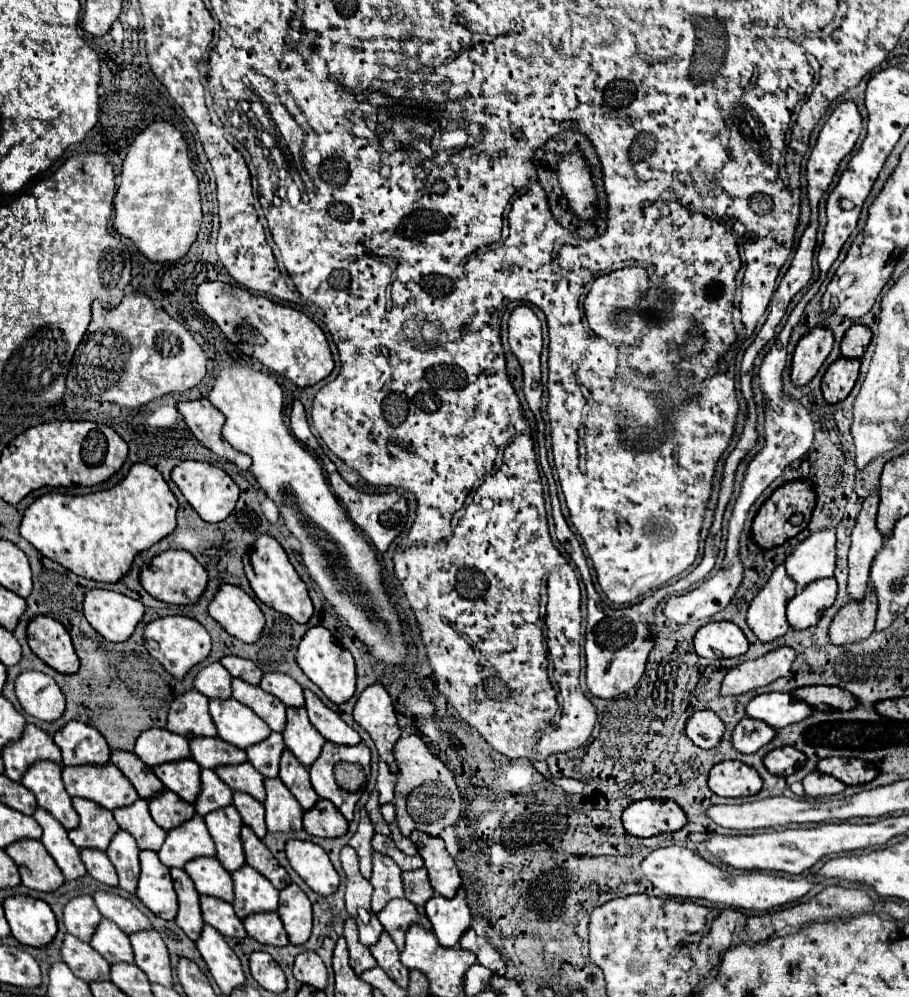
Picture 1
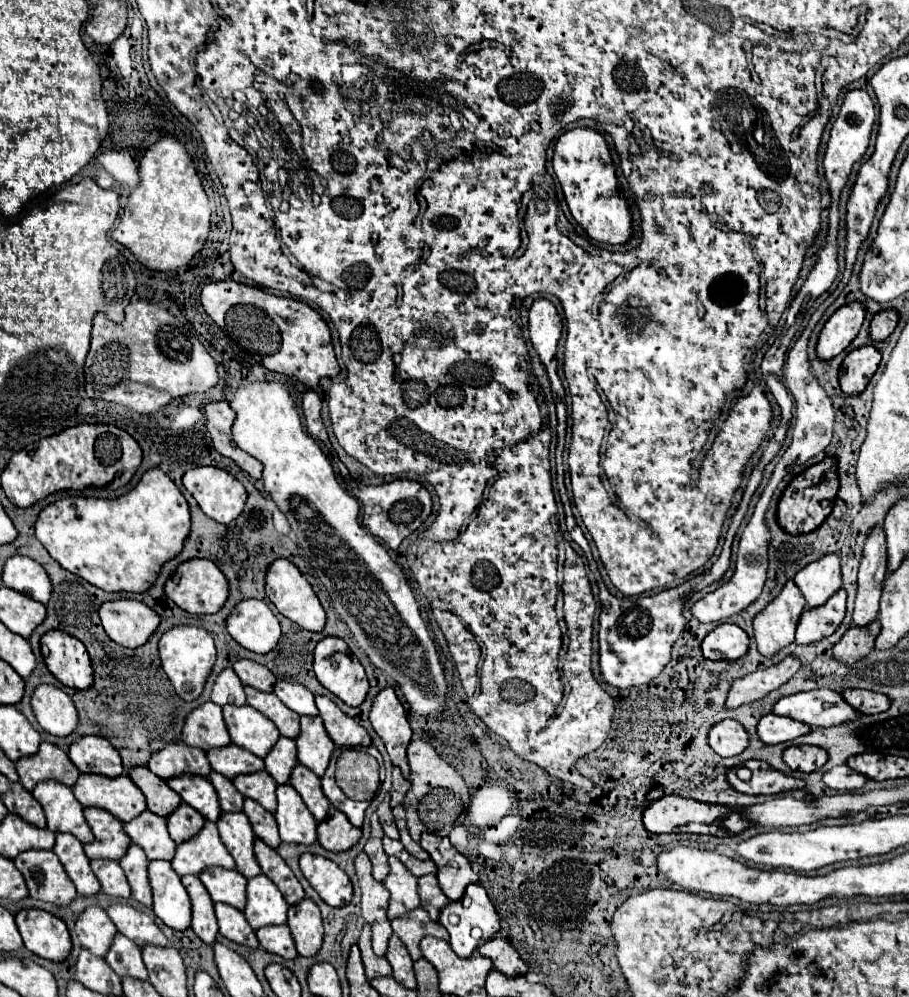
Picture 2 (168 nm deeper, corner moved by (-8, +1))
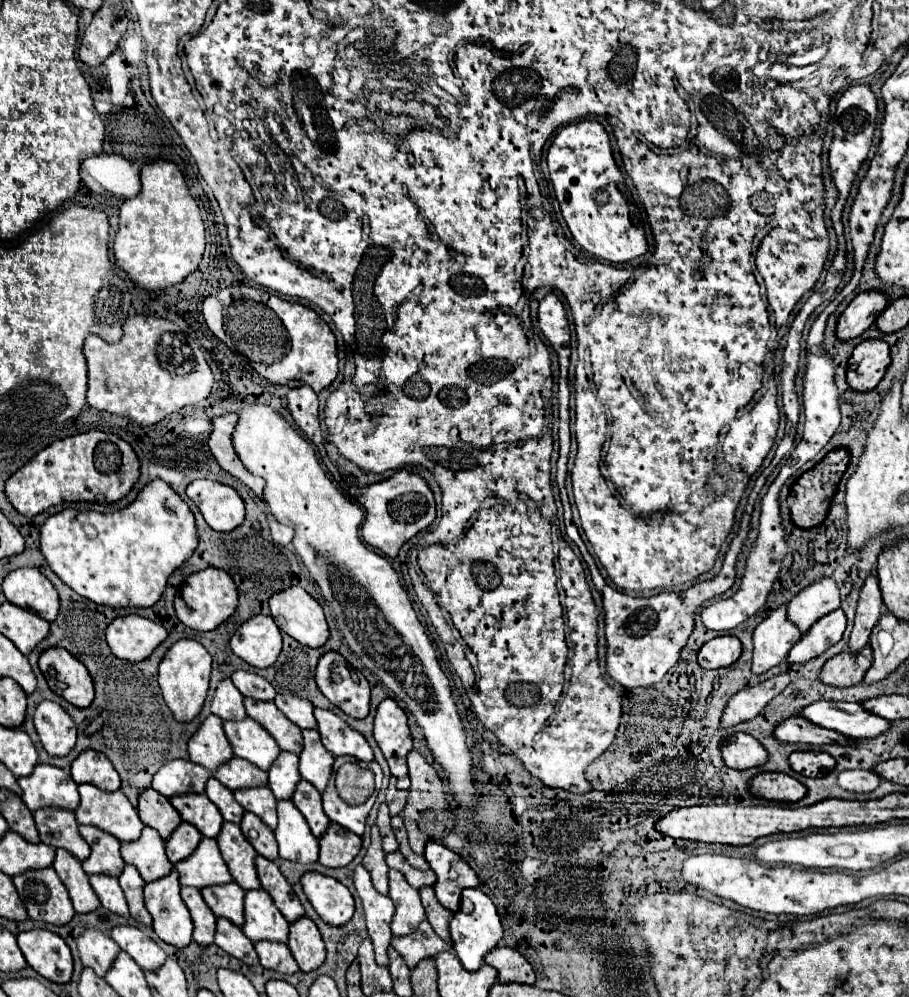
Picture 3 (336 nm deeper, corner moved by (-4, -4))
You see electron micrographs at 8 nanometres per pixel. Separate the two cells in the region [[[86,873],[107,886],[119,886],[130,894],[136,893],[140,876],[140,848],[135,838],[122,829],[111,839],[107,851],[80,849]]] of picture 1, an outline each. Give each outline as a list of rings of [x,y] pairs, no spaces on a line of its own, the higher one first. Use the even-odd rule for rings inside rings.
[[[119,829],[106,853],[118,874],[118,886],[130,894],[136,893],[140,876],[140,848],[135,838]]]
[[[83,848],[80,849],[80,856],[85,864],[86,873],[89,873],[92,879],[107,886],[118,886],[118,874],[106,851]]]

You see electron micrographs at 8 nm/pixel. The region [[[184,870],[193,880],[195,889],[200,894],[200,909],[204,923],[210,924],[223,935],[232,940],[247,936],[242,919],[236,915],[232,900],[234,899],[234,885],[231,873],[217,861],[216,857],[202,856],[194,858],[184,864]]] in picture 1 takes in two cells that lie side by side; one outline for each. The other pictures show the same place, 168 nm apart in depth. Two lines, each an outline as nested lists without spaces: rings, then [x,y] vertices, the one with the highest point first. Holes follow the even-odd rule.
[[[202,856],[184,864],[184,870],[193,880],[200,895],[220,898],[232,903],[234,885],[231,873],[217,861],[216,857]]]
[[[200,895],[200,909],[204,923],[210,924],[223,937],[239,940],[247,936],[242,919],[236,915],[233,903],[212,896]]]

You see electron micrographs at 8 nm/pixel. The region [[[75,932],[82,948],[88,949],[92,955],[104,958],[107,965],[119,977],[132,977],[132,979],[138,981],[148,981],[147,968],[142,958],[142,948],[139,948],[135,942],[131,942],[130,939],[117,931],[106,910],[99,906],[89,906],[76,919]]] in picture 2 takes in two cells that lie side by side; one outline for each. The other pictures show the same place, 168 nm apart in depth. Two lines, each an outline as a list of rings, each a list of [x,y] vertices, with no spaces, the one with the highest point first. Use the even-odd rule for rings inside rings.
[[[89,906],[76,919],[75,932],[82,948],[88,949],[92,955],[104,958],[118,931],[106,910],[99,906]]]
[[[117,932],[104,959],[119,977],[132,977],[138,981],[148,981],[147,968],[142,958],[142,948],[121,933]]]

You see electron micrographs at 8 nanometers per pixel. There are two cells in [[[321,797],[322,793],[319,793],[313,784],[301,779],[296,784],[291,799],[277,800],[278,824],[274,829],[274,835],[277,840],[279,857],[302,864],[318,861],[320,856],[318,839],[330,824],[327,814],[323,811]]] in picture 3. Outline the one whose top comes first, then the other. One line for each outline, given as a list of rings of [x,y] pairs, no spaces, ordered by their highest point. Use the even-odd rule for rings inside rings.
[[[302,779],[296,784],[295,792],[291,797],[296,808],[303,814],[316,839],[319,839],[319,837],[323,835],[330,824],[327,814],[323,811],[321,797],[322,793],[319,793],[319,791],[313,787],[313,784]]]
[[[291,799],[277,800],[278,824],[274,829],[279,857],[310,864],[320,856],[318,839],[313,836],[301,811]]]

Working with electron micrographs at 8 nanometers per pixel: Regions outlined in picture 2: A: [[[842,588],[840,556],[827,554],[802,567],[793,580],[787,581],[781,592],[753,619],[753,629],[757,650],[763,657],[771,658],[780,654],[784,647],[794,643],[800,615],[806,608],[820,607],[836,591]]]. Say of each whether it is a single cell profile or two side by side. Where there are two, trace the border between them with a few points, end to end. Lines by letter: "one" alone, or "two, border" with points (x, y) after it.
A: two, border (791, 580), (802, 594), (806, 607)

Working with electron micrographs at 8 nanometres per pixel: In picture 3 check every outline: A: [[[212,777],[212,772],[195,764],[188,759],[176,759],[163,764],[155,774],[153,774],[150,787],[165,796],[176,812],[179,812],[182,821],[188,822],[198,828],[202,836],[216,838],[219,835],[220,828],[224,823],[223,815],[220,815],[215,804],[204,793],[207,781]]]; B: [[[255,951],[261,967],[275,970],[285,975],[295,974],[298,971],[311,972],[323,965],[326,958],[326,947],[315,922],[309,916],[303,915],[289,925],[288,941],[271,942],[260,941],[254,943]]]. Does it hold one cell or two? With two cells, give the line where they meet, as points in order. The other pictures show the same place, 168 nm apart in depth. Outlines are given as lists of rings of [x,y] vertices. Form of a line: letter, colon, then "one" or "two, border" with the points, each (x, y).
A: two, border (203, 793), (179, 793), (167, 798)
B: two, border (286, 942), (286, 946), (300, 970)

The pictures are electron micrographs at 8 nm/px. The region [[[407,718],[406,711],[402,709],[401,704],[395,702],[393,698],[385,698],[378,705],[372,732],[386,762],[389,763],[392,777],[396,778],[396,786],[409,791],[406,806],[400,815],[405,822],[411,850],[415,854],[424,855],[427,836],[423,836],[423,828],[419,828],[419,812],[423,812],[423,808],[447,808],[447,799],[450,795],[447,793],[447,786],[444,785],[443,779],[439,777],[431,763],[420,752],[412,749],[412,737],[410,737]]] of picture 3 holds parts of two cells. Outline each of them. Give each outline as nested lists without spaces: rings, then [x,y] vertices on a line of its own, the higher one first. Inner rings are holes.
[[[385,698],[378,705],[372,731],[399,789],[410,788],[406,756],[413,744],[407,718],[401,704],[393,698]]]
[[[410,750],[406,764],[410,788],[406,806],[400,815],[405,822],[411,850],[415,854],[424,855],[427,836],[423,836],[423,828],[419,828],[419,812],[423,812],[423,808],[447,808],[450,795],[443,779],[420,752]]]

